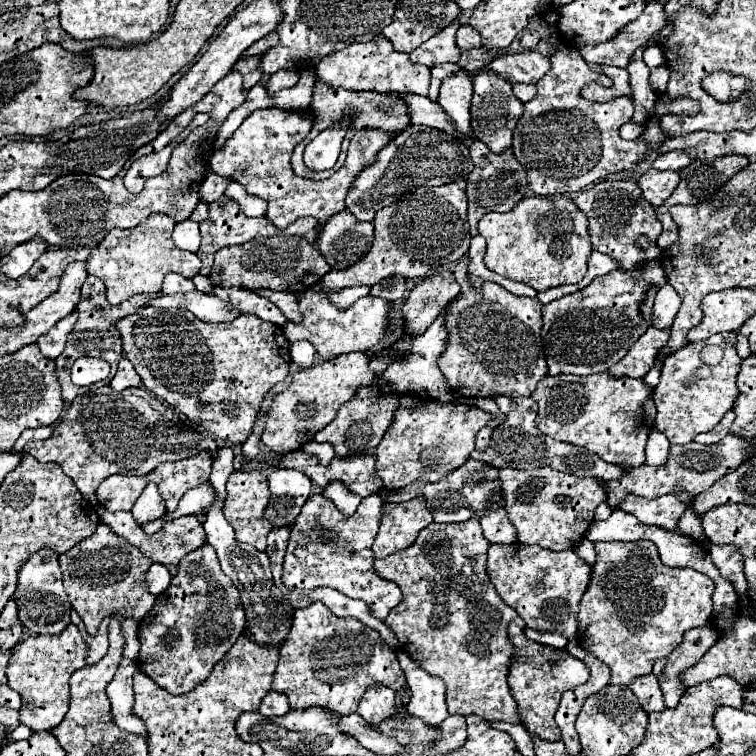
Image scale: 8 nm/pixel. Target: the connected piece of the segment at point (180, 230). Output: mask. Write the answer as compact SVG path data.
M190 219L176 223L174 233L172 233L172 241L174 241L176 247L180 247L180 249L186 249L186 251L196 253L198 247L200 247L198 223L194 223L194 221L190 221Z

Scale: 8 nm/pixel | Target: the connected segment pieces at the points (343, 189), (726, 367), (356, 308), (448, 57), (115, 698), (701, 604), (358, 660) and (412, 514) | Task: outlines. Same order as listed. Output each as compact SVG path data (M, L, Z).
M262 109L254 111L244 119L244 123L236 129L234 137L230 137L224 149L214 151L210 157L210 167L222 177L238 181L248 189L248 193L264 199L268 203L266 219L278 229L286 229L300 217L314 217L320 225L328 221L330 215L346 209L346 193L354 183L354 177L366 169L366 165L374 163L380 149L384 149L396 133L382 133L382 129L362 129L350 141L348 157L342 169L338 169L330 179L324 181L304 181L294 175L290 157L292 149L308 135L308 129L314 125L314 111L292 111L292 109Z
M720 333L706 341L686 343L664 361L664 373L654 389L658 407L656 429L668 437L672 445L690 443L698 433L710 431L724 413L732 409L738 397L736 375L740 371L740 357L736 353L738 333Z
M304 291L304 295L298 299L298 303L300 303L304 321L300 325L286 323L284 335L290 343L310 341L322 359L334 359L338 355L352 353L352 351L366 353L374 345L378 345L382 339L396 333L396 329L392 327L392 321L390 321L392 303L386 299L380 299L380 297L362 297L354 305L350 305L346 311L340 311L326 299L324 293Z
M454 21L454 25L448 25L442 29L442 33L430 37L430 41L422 43L418 49L410 53L410 61L436 67L440 63L458 63L462 51L456 45L456 31L460 27L460 21Z
M122 659L120 665L118 665L118 671L114 675L114 679L106 687L106 695L110 699L110 707L112 707L110 713L112 713L114 725L118 725L120 729L124 729L128 733L148 737L146 723L142 723L140 717L134 715L134 711L132 711L132 707L134 707L132 675L134 675L136 669L138 669L136 661Z
M650 541L594 543L594 547L598 561L580 601L576 639L610 667L610 685L630 685L636 677L648 675L656 659L674 651L686 631L710 623L714 583L694 569L662 567Z
M320 601L304 609L294 609L292 629L280 647L280 659L272 681L274 691L288 695L292 709L320 705L348 715L356 711L364 689L374 683L394 691L406 685L396 653L384 643L378 631L366 627L358 619L336 617Z
M422 497L406 503L386 503L380 519L380 531L372 545L374 557L384 559L386 555L406 549L414 543L418 533L432 523L432 513Z

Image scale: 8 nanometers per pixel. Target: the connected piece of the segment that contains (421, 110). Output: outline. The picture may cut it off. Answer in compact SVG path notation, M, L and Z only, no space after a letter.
M404 93L400 97L410 113L410 123L428 125L428 127L434 127L434 129L440 129L446 133L454 133L450 117L446 117L444 109L438 103L430 101L428 97L414 95L414 93Z

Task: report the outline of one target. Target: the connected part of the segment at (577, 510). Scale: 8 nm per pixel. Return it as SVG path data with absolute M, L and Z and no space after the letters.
M550 467L530 471L500 469L500 481L508 519L518 531L518 541L524 545L536 543L550 551L574 549L574 545L584 539L586 529L594 523L594 509L606 501L602 481L594 477L574 477Z

